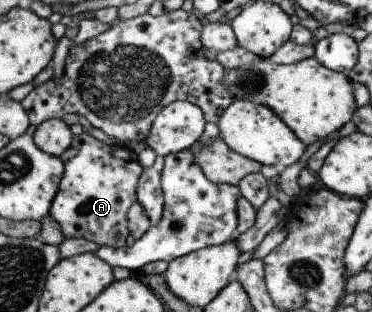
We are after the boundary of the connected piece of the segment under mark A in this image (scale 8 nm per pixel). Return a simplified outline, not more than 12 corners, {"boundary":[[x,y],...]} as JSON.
{"boundary":[[74,137],[51,215],[66,238],[126,247],[144,172],[124,145]]}

